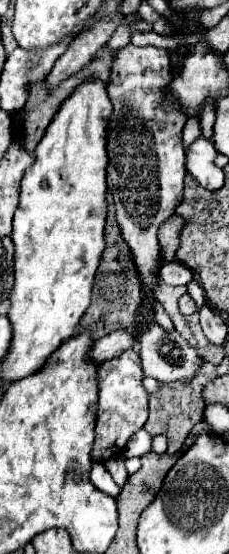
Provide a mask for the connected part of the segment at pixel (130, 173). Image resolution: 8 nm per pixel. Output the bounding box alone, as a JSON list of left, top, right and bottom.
[107,45,185,321]

